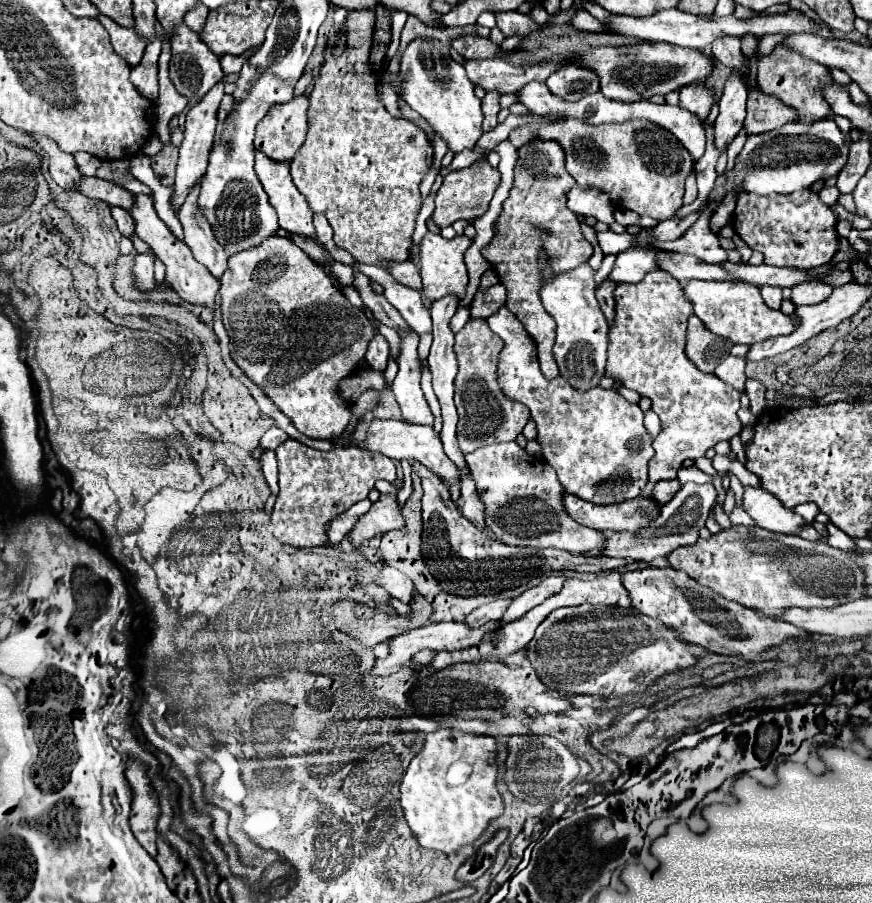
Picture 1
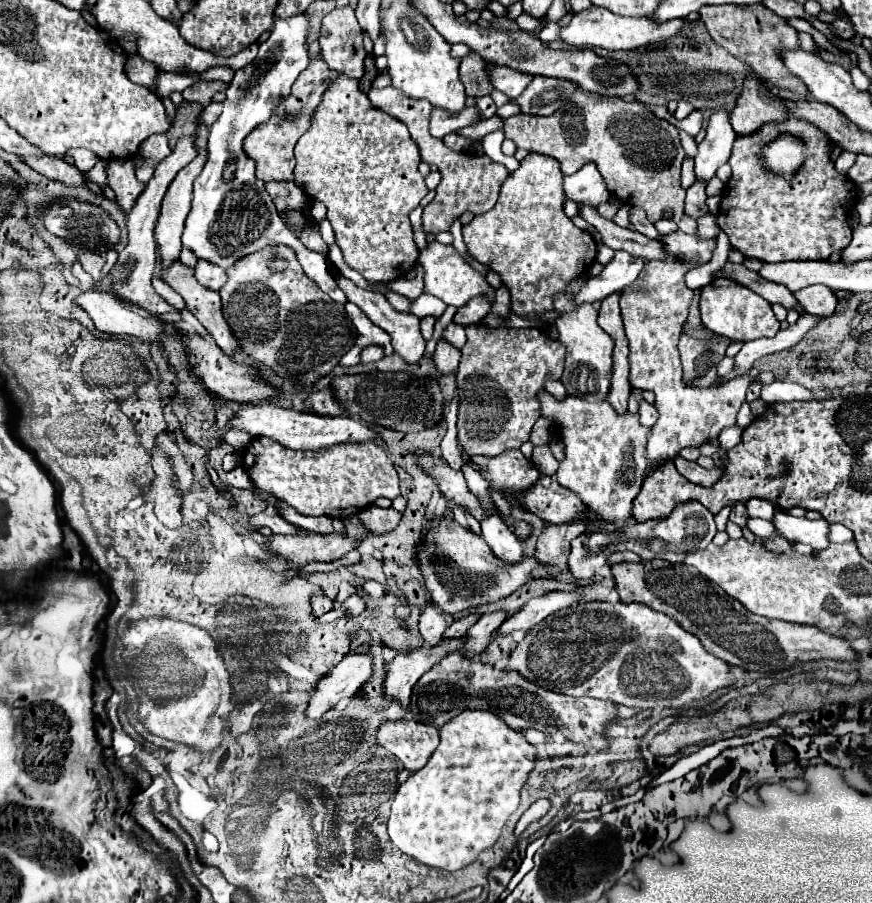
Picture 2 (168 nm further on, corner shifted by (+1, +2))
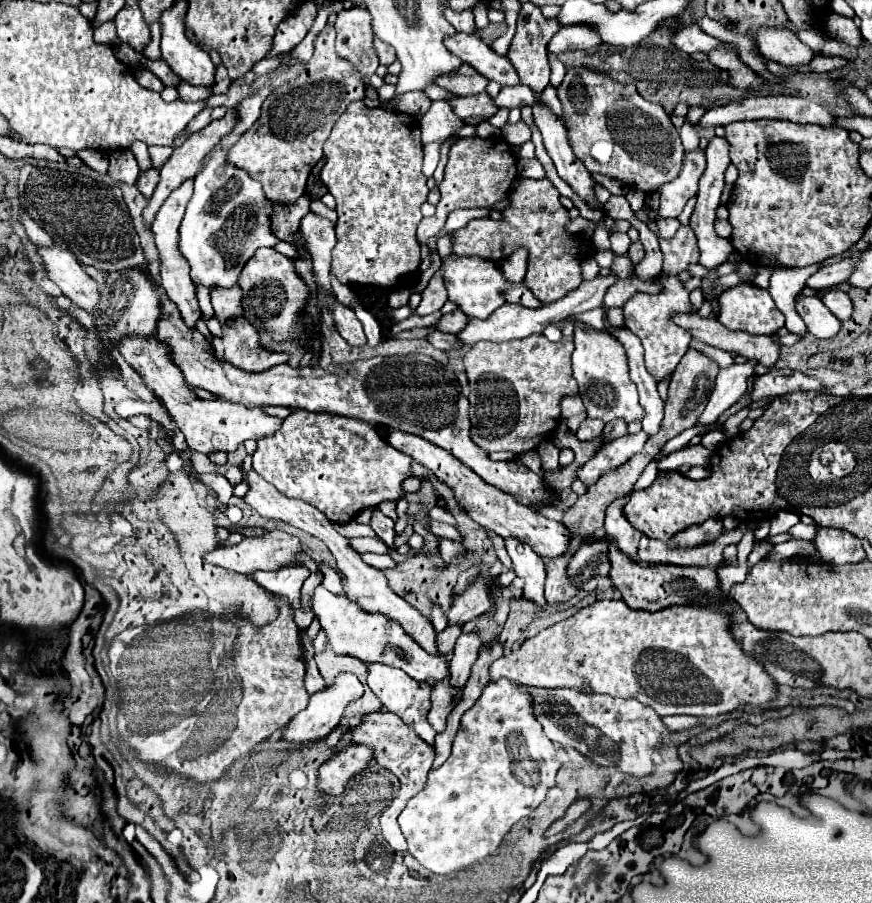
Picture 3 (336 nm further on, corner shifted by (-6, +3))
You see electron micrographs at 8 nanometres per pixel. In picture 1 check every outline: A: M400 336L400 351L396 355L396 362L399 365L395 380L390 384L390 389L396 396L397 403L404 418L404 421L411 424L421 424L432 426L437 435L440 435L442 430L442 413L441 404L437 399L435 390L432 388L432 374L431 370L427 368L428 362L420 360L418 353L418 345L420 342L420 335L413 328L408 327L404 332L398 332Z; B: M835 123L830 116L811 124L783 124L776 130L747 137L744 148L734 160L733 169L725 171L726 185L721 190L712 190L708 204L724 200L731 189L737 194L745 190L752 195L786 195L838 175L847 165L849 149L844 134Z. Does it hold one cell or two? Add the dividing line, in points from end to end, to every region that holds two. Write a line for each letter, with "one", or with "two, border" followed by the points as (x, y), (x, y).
A: two, border (422, 360), (420, 362), (422, 370), (418, 383), (433, 417), (432, 426)
B: one

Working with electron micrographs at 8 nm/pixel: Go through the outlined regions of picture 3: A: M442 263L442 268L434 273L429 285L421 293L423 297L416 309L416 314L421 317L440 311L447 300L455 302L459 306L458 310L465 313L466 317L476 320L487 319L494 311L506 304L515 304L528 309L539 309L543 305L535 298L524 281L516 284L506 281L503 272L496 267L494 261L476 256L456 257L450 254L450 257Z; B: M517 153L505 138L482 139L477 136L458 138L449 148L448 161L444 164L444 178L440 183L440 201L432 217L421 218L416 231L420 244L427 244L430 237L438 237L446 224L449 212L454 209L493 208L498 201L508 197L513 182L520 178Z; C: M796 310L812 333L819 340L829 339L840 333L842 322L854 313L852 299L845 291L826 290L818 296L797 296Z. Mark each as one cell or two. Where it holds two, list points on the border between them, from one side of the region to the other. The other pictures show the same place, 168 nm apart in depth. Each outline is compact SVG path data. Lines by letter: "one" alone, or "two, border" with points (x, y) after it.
A: two, border (442, 268), (443, 283), (449, 299)
B: one
C: two, border (820, 295), (820, 300), (842, 321)

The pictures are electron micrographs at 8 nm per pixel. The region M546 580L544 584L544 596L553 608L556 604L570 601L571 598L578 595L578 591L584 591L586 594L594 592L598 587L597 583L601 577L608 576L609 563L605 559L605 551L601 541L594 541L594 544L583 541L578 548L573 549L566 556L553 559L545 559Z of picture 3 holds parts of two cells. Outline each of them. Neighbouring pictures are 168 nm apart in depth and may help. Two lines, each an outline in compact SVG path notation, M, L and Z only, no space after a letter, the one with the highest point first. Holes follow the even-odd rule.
M583 541L578 548L573 549L566 565L566 576L569 584L586 594L594 592L601 577L608 576L609 563L605 559L605 551L601 541L594 544Z
M572 551L566 556L544 560L546 564L544 596L551 608L556 604L570 601L571 598L578 595L579 590L577 590L577 587L569 584L569 578L566 576L566 565L568 565L569 556L571 555Z

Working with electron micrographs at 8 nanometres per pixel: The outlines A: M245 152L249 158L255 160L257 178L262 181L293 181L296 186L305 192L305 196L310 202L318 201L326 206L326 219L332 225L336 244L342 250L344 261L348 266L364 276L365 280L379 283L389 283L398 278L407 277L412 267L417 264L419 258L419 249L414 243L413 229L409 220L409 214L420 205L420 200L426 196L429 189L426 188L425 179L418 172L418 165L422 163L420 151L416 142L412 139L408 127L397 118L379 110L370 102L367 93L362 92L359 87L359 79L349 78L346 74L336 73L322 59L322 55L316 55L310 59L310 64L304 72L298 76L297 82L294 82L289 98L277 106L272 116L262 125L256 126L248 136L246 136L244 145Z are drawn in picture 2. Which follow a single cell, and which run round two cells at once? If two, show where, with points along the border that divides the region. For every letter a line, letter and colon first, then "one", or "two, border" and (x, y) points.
A: two, border (337, 73), (322, 92), (317, 106), (310, 115), (307, 129), (294, 145), (293, 180)

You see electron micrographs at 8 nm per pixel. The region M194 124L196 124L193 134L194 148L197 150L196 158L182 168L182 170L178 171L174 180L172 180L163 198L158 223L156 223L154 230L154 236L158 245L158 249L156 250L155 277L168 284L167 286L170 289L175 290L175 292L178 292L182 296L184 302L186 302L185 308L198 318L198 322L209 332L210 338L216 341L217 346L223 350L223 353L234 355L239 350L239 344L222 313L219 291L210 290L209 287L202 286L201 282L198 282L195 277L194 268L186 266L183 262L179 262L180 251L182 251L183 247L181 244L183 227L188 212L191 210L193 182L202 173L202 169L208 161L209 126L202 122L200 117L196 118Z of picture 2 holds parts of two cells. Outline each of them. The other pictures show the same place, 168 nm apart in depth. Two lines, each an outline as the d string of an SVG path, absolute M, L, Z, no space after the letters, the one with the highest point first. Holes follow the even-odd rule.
M197 117L194 124L194 148L197 150L196 158L187 164L182 170L178 171L174 180L172 180L168 191L166 192L158 217L158 223L154 230L154 236L158 249L163 258L163 264L169 265L175 260L179 260L180 251L182 251L181 237L183 234L183 227L185 225L188 212L191 210L191 199L193 197L193 182L200 173L206 162L208 161L208 139L209 139L209 126L202 122L200 117Z
M159 249L156 250L156 262L155 262L155 277L162 280L167 286L178 292L182 296L185 303L185 308L188 309L196 318L198 322L204 326L209 332L210 338L216 341L223 353L227 355L234 355L239 350L239 344L234 337L234 333L230 329L230 325L226 323L221 308L221 296L219 291L210 290L207 286L202 286L201 282L195 277L194 268L186 266L183 262L175 260L169 265L163 264L163 258Z

